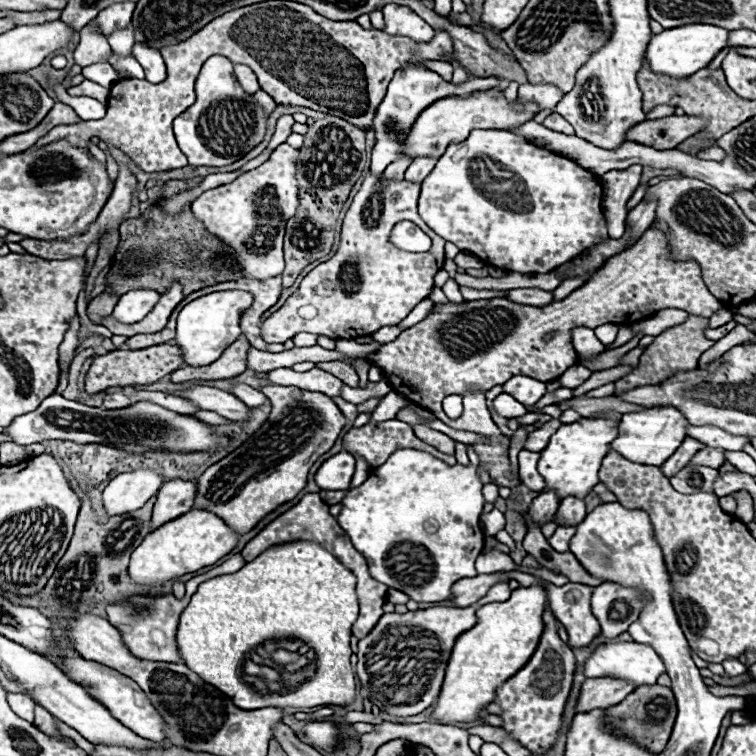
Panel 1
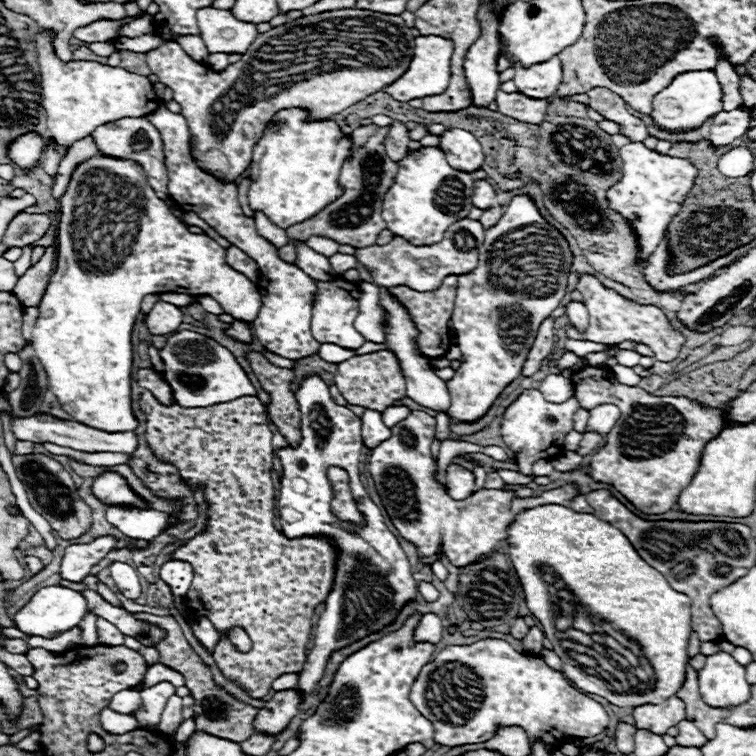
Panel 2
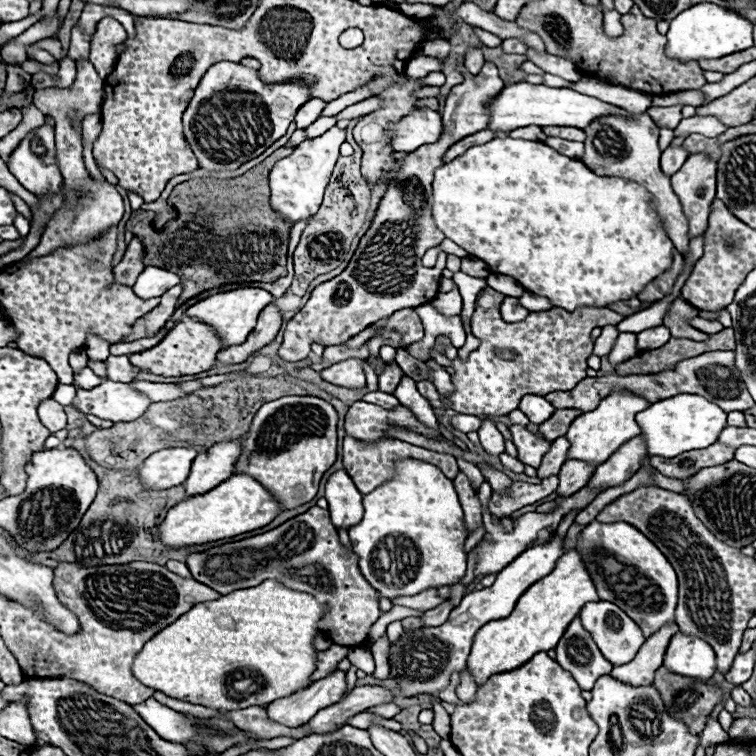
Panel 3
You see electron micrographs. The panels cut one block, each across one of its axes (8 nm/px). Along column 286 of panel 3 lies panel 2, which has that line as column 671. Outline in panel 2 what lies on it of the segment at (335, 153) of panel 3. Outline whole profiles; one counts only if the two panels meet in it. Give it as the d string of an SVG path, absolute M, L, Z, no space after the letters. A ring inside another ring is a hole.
M640 142L620 148L620 156L624 158L624 176L614 186L614 190L608 192L608 200L610 206L614 210L620 210L620 214L624 214L638 230L642 252L652 254L660 244L668 224L680 212L682 202L694 186L698 170L686 158L658 154L656 150L650 150Z

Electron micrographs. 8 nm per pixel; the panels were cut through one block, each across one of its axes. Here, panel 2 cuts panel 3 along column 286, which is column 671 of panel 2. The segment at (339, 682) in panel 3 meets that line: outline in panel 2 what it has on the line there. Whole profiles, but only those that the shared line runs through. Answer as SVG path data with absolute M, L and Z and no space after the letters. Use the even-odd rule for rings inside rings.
M672 696L664 704L638 706L634 708L632 716L636 720L636 728L666 734L670 726L676 726L678 722L686 720L686 704L678 696Z

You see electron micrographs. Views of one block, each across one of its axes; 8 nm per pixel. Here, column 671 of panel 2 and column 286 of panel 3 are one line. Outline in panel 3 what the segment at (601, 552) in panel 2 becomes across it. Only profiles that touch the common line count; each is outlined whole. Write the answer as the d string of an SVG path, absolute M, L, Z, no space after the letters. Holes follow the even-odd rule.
M264 580L258 586L234 590L216 600L198 602L186 614L182 614L166 630L158 632L138 658L134 660L132 672L138 680L154 690L164 692L170 698L186 700L192 704L202 704L216 710L242 710L248 706L266 706L274 700L286 698L310 686L310 676L316 670L318 650L314 648L314 638L320 634L318 622L324 618L326 606L320 604L312 594L286 588L282 582ZM238 670L252 670L264 678L264 688L256 694L242 696L232 688L232 676Z

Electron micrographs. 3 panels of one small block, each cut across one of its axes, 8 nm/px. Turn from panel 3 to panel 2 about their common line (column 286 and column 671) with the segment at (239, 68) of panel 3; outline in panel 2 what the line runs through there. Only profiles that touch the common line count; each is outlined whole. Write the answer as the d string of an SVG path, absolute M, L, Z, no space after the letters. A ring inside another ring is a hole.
M694 70L694 72L678 74L668 88L656 94L652 118L656 120L656 126L664 126L672 130L694 128L694 126L702 126L706 118L720 112L720 106L722 106L722 90L716 80L716 74L712 70Z

